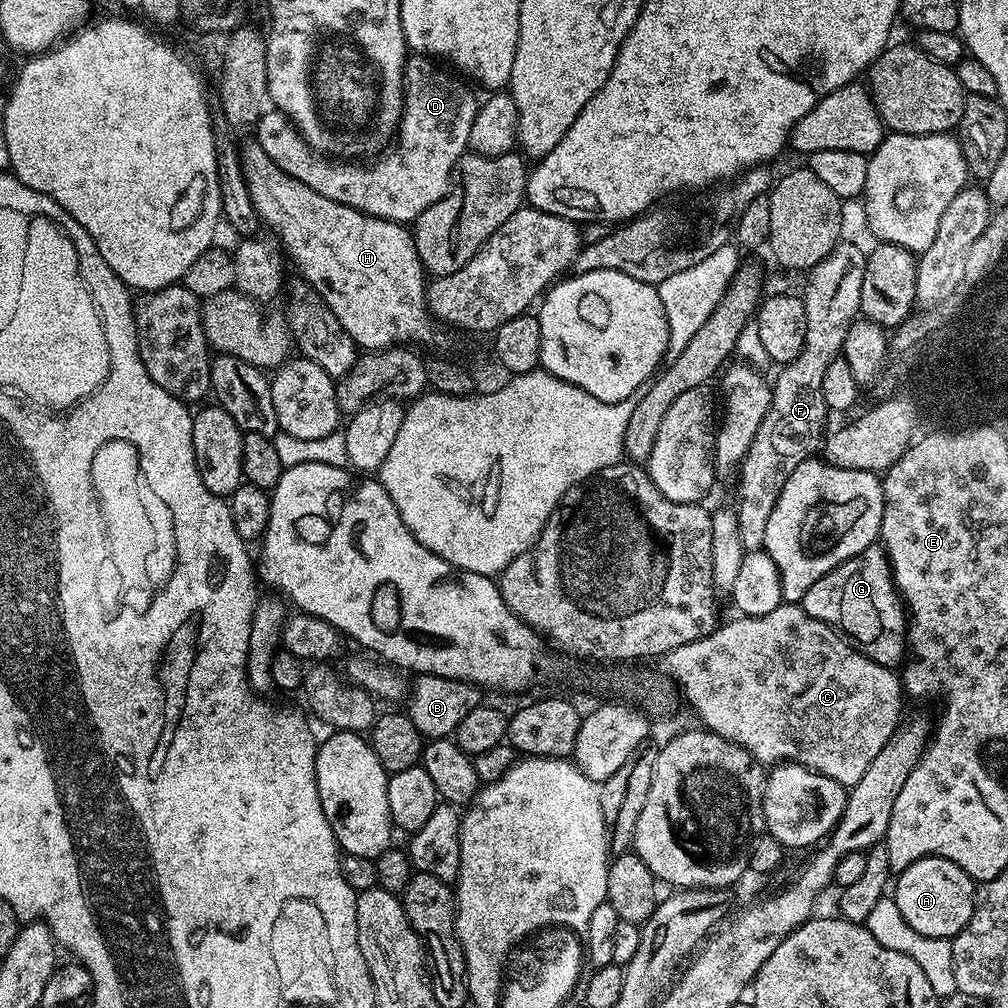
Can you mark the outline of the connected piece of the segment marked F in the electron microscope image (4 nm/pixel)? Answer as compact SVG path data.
M842 240L839 244L836 244L834 250L830 255L827 256L827 258L819 263L818 266L809 271L807 277L807 279L809 278L809 280L806 286L806 292L803 292L802 294L802 299L804 301L804 305L806 306L806 340L803 342L803 352L801 354L798 354L798 358L796 358L794 362L783 365L777 371L779 372L779 374L776 380L773 379L772 382L773 389L771 406L767 414L764 415L762 422L759 424L758 432L755 434L754 442L751 443L750 450L747 452L746 456L744 457L744 461L738 470L738 477L736 480L736 483L738 482L738 490L736 492L736 505L734 505L734 511L736 517L738 518L739 542L741 542L744 550L747 552L756 552L763 549L766 538L766 525L770 520L770 515L772 515L773 513L774 506L777 505L778 495L781 494L782 486L786 484L786 482L789 480L790 474L792 474L794 470L797 469L802 461L811 459L823 445L825 435L824 424L826 422L826 418L828 418L828 411L825 406L825 399L824 397L822 397L822 379L823 375L826 374L826 368L828 367L830 362L837 359L841 355L846 334L849 332L849 328L852 325L853 321L857 319L857 316L859 315L861 304L862 278L864 277L866 260L867 257L864 250L861 251L856 245L847 242L847 240Z

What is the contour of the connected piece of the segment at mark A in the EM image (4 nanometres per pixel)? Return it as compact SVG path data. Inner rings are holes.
M927 856L918 862L914 862L904 872L899 873L895 877L894 888L895 884L896 893L894 893L894 899L898 910L902 912L902 918L914 930L918 930L918 934L926 934L930 938L946 940L956 936L970 922L972 911L974 910L974 902L976 901L977 885L972 877L966 874L966 870L954 866L954 862L950 862L941 856Z

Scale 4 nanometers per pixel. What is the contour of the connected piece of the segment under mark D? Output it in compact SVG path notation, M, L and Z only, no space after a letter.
M409 55L406 65L406 103L404 114L400 117L398 139L387 151L375 157L376 164L345 162L343 159L329 158L325 153L316 151L304 141L304 135L296 129L291 118L279 110L267 113L268 136L259 137L262 150L266 150L266 158L270 158L270 162L274 162L278 170L286 170L290 178L306 182L310 190L318 190L318 194L334 198L334 202L342 202L368 216L392 220L395 224L411 225L426 209L434 206L434 202L438 202L448 193L454 166L458 158L462 158L465 152L469 151L470 126L474 126L478 107L478 99L476 100L475 94L463 84L465 81L459 75L451 76L450 73L443 72L438 65L440 64L433 62L426 55Z

